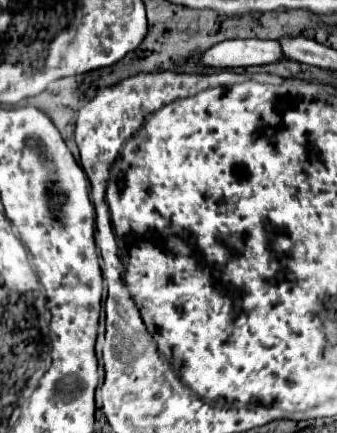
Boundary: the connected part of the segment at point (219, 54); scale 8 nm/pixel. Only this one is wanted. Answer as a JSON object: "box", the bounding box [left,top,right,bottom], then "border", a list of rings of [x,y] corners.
{"box":[202,39,284,69],"border":[[[232,39],[222,41],[210,47],[202,55],[204,67],[230,69],[230,67],[248,67],[248,65],[266,65],[284,59],[278,41],[262,39]]]}

